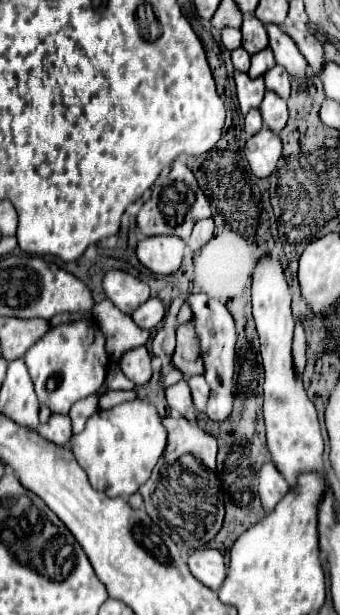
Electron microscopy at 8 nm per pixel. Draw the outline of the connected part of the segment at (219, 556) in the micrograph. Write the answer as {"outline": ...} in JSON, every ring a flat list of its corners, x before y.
{"outline":[[197,549,189,555,189,569,203,585,217,591,225,579,223,553,219,549]]}

